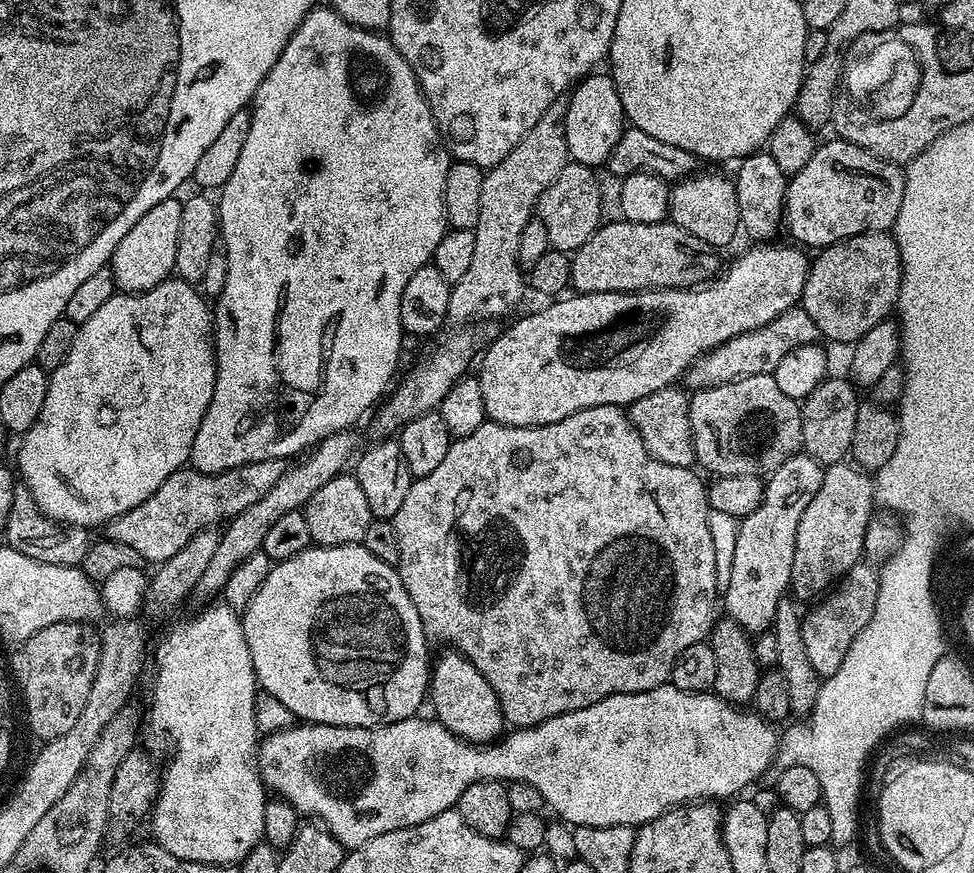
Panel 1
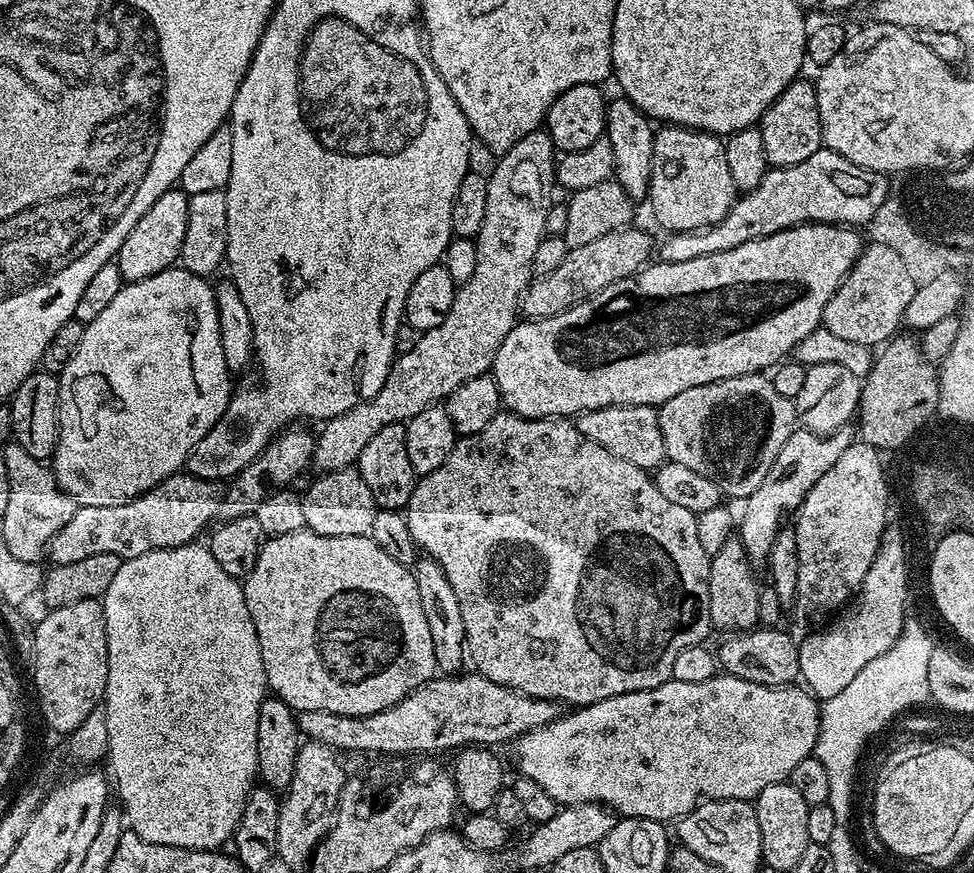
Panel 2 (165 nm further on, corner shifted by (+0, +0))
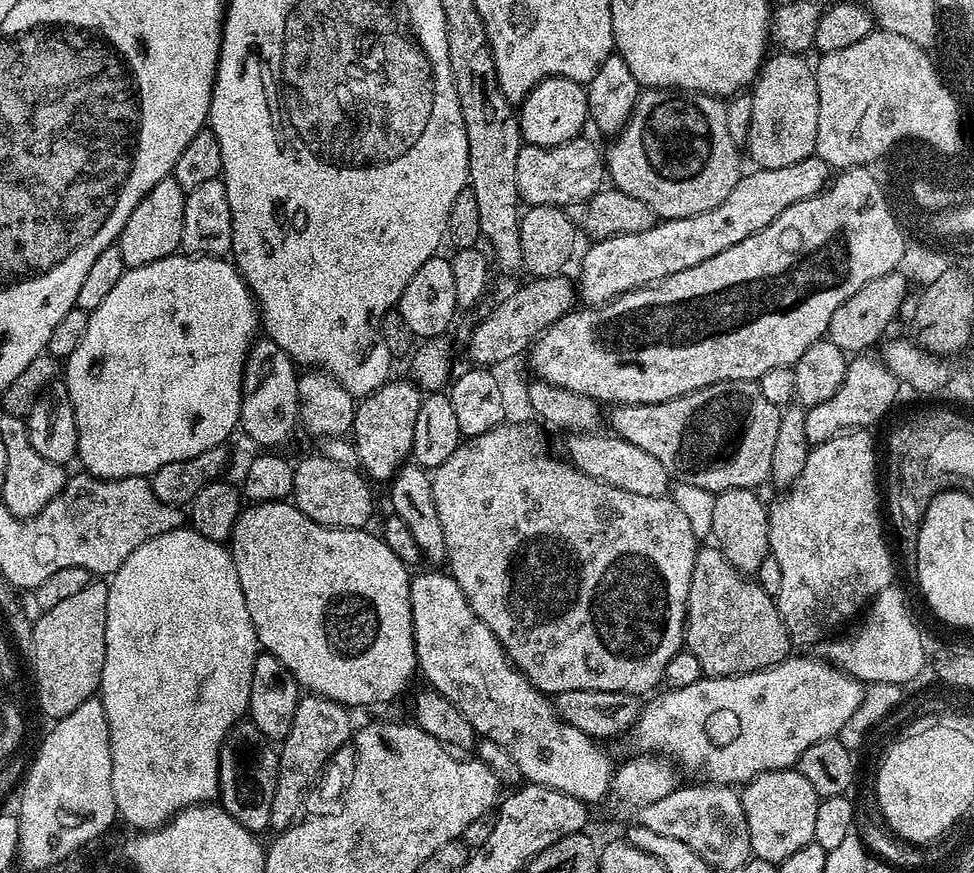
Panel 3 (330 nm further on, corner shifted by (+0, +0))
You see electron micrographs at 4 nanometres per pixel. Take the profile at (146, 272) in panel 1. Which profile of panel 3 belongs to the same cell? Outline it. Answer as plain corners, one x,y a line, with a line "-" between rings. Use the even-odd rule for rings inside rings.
170,175
158,182
154,190
147,192
138,206
134,206
130,218
126,218
126,226
120,232
118,241
125,269
158,262
158,258
171,256
180,248
185,195
184,188
178,186
175,175

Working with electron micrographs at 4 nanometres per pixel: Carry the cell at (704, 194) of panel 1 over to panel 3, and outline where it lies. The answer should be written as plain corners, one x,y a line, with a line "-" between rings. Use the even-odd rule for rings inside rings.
650,88
641,91
636,109
621,132
615,133
613,142
606,148
606,176
611,187
646,202
660,220
677,220
694,214
714,210
734,190
740,180
741,149
730,138
726,127
725,101
705,92
681,92
667,88

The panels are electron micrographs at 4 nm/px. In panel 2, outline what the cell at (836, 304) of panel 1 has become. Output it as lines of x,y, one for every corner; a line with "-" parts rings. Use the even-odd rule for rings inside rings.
887,242
875,243
861,247
860,257
844,275
830,302
826,302
822,321
822,327
830,330
830,334
871,349
887,344
901,331
906,305
914,298
916,289
897,250
892,250

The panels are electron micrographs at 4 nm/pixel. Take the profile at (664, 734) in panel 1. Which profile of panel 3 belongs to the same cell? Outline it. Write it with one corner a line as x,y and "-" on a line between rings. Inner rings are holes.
796,656
776,664
772,668
767,668
761,672
747,672
741,676
714,676
694,682
694,686
682,686
681,688
668,688
661,691
661,696
653,695
652,701
645,703
640,709
640,716
631,730
630,739
636,743
635,751
640,754
663,754
671,758
678,765
681,773
689,772
689,777
699,778
709,784
726,784
729,786
743,786
748,781
753,780
760,772
777,772
783,768
792,768
800,761
802,750
807,750
809,746
814,746
814,742
822,742
831,736
839,737
840,732
850,717
856,713
858,706
864,701
866,691
865,685
861,681
848,676
840,668
835,668
833,664
827,663
819,658
808,656

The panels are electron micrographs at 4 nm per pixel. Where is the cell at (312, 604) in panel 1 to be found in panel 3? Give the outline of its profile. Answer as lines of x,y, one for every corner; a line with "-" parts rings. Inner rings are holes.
275,500
265,504
252,504
241,511
232,531
230,551
234,570
238,570
238,582
242,582
246,610
250,610
250,622
254,622
261,649
278,658
278,662
282,662
282,666
290,670
290,674
305,693
325,696
345,706
353,706
352,704
384,704
387,700
394,699
399,692
407,690
412,675
417,675
418,672
410,610
410,568
400,561
398,554
394,554
394,550
390,550
390,546
386,546
386,542
377,533
375,536
372,530
363,528
327,528
306,518
306,514
302,514
302,510
298,510
295,504

